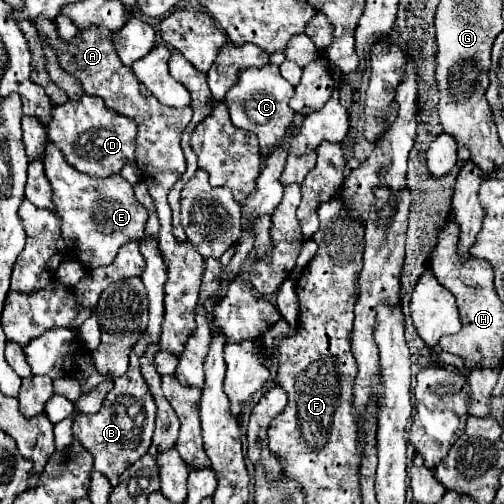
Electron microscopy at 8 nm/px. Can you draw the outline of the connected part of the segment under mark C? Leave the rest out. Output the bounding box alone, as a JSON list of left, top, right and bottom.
[224,63,294,157]

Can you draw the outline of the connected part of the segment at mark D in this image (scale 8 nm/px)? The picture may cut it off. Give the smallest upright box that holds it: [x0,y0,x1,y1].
[48,95,136,177]

